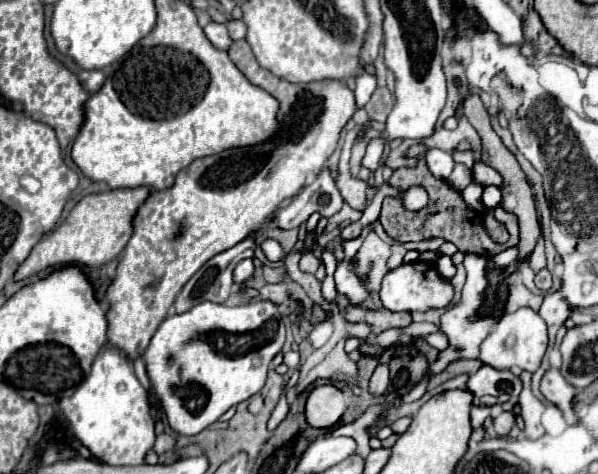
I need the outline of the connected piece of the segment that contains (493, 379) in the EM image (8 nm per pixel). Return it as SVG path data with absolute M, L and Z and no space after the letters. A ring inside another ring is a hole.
M484 364L476 374L470 376L466 388L474 394L474 402L478 402L484 394L518 396L522 382L510 370L494 370L492 366Z

